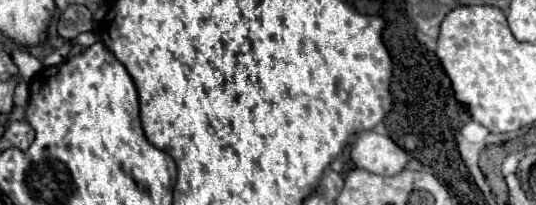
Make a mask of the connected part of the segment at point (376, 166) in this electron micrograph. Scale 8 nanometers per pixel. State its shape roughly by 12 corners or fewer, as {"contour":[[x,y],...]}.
{"contour":[[375,131],[355,135],[351,159],[375,175],[397,175],[411,157]]}

